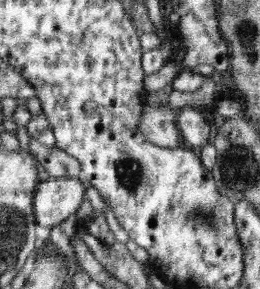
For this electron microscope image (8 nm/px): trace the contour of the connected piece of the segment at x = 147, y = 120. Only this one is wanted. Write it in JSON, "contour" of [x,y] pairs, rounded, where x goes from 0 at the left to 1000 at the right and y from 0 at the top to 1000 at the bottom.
{"contour":[[[558,356],[546,398],[531,415],[531,443],[554,460],[562,484],[615,512],[677,512],[692,505],[692,453],[677,429],[677,381],[654,370]]]}

